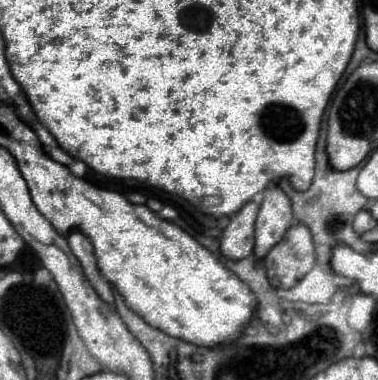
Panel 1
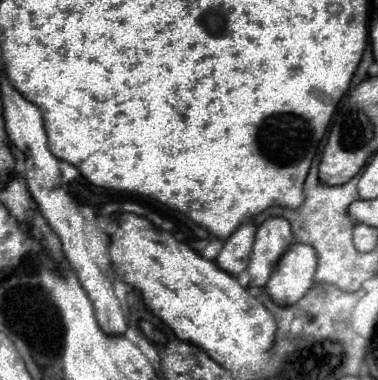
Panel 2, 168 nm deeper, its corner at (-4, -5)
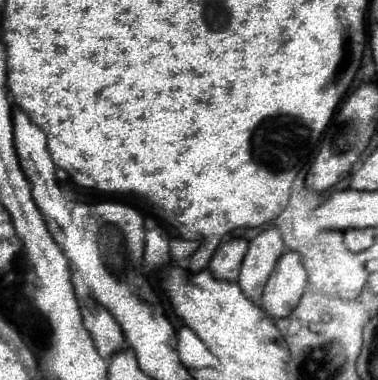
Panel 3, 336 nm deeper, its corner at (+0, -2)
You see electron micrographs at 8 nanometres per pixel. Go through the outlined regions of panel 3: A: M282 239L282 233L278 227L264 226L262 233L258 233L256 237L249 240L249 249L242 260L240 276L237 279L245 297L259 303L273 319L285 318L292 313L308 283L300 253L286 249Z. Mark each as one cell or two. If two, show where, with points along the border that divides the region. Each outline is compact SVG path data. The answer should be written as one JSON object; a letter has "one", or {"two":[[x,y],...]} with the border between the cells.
{"A":{"two":[[285,248],[263,285],[259,303]]}}

